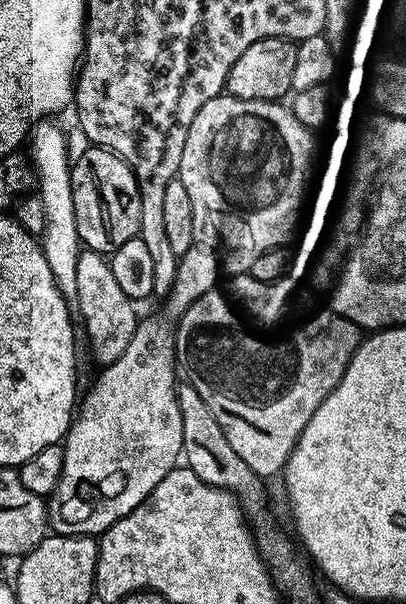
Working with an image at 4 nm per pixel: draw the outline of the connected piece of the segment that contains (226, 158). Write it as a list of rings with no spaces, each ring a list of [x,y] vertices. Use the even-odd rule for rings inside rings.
[[[224,93],[213,97],[213,101],[201,105],[197,117],[193,117],[193,125],[189,125],[189,137],[185,137],[186,153],[181,157],[177,176],[181,185],[185,185],[185,189],[189,193],[189,201],[193,205],[193,245],[189,245],[189,249],[185,249],[185,253],[179,256],[179,268],[177,269],[177,277],[173,281],[173,289],[169,289],[169,293],[162,300],[163,319],[140,318],[136,322],[133,337],[129,337],[129,345],[125,345],[125,353],[121,353],[121,357],[117,357],[117,361],[108,363],[102,368],[103,372],[92,385],[87,397],[84,401],[82,398],[82,401],[78,404],[77,414],[72,418],[71,425],[67,428],[66,436],[61,443],[63,449],[61,477],[57,481],[54,491],[46,500],[49,527],[54,534],[89,535],[92,537],[102,535],[121,517],[133,513],[133,509],[137,509],[137,505],[141,505],[141,501],[145,501],[145,497],[149,497],[149,493],[153,493],[153,489],[157,489],[157,485],[161,485],[161,481],[165,481],[167,474],[175,467],[180,466],[183,454],[183,438],[181,437],[181,405],[177,405],[177,378],[175,379],[177,360],[175,358],[173,325],[178,324],[179,318],[185,313],[185,309],[189,309],[189,305],[193,305],[193,301],[197,301],[205,293],[213,290],[214,287],[220,286],[224,277],[248,274],[253,261],[257,261],[257,257],[261,257],[261,253],[265,253],[274,247],[287,245],[287,242],[291,239],[291,234],[293,234],[292,239],[296,234],[301,223],[301,216],[305,211],[305,200],[309,195],[307,174],[311,171],[311,154],[315,151],[315,139],[311,136],[314,134],[312,128],[306,127],[297,119],[290,106],[282,107],[283,105],[282,102],[274,99],[245,101],[241,97],[233,97]]]

